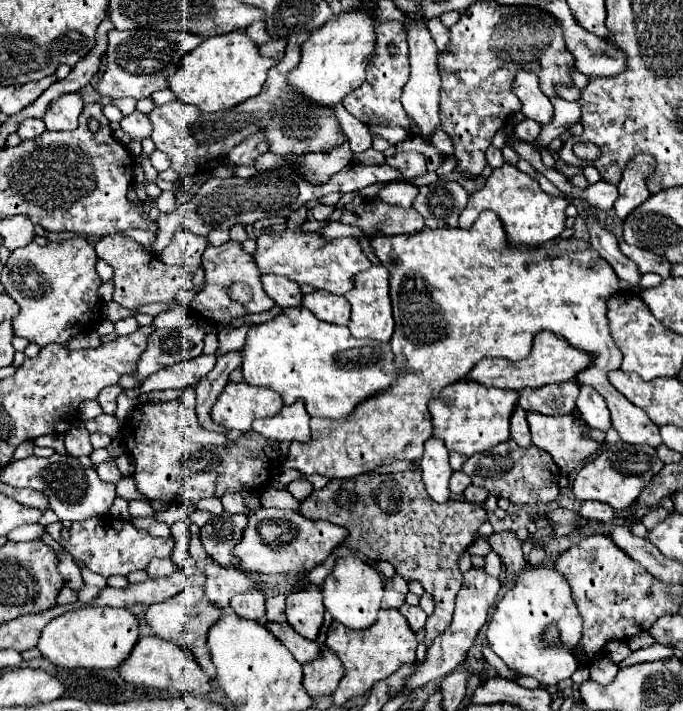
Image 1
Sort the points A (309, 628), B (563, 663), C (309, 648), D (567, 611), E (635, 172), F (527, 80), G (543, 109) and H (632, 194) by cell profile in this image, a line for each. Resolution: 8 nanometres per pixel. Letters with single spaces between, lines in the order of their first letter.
A
B D
C
E H
F G

